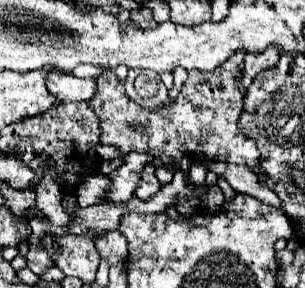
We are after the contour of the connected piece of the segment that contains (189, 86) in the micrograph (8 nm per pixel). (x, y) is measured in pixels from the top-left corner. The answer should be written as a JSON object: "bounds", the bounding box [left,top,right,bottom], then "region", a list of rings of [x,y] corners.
{"bounds":[170,53,260,167],"region":[[[236,53],[214,71],[206,71],[206,73],[190,71],[182,91],[178,93],[170,109],[177,109],[178,115],[180,113],[188,115],[188,127],[202,127],[202,153],[206,153],[204,155],[206,159],[258,167],[260,157],[256,143],[250,141],[246,135],[242,135],[238,129],[238,121],[242,113],[242,97],[246,93],[246,89],[238,89],[236,85],[236,75],[238,69],[242,69],[242,59],[244,53]]]}

